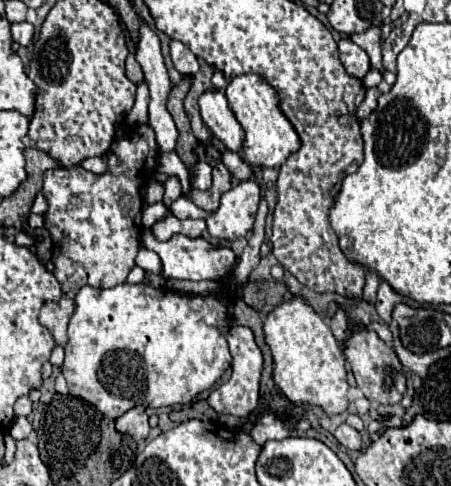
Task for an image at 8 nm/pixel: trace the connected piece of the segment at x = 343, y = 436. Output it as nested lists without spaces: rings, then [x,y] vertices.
[[[346,422],[336,428],[334,436],[336,436],[336,440],[338,440],[342,446],[346,446],[346,448],[350,448],[350,450],[360,450],[360,432],[354,430],[352,426],[348,426]]]

